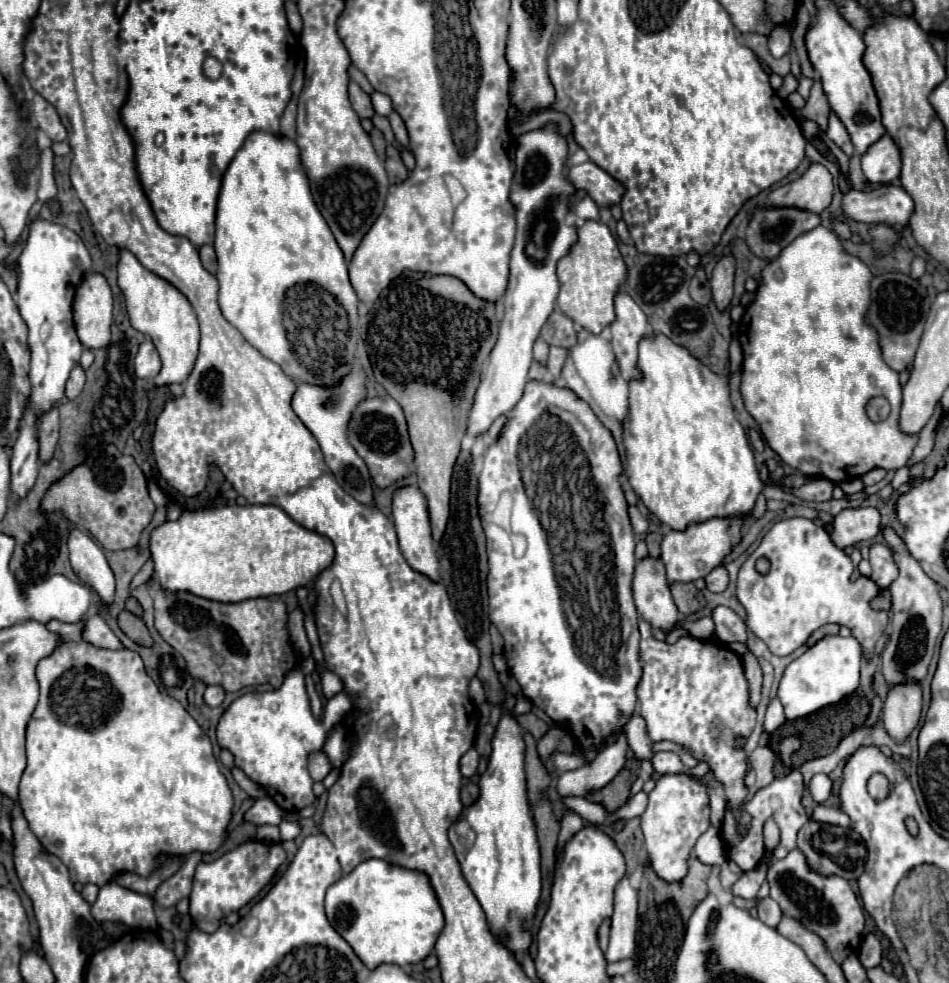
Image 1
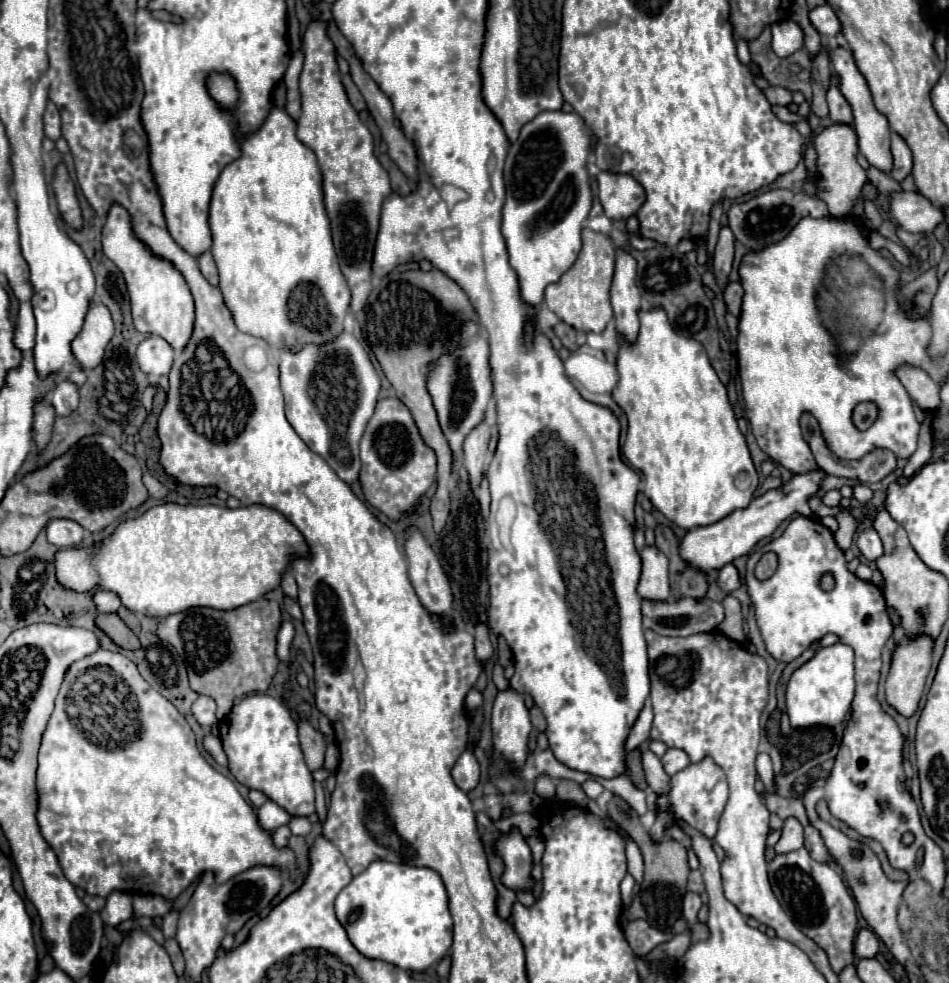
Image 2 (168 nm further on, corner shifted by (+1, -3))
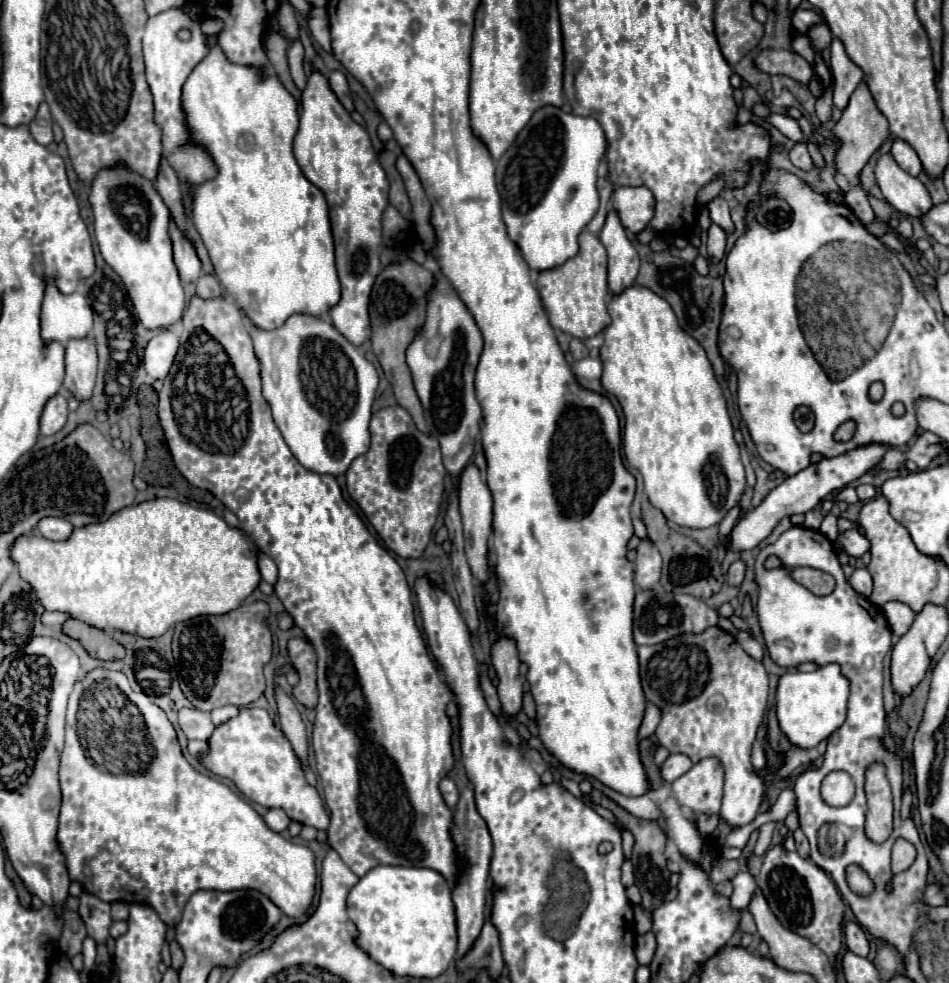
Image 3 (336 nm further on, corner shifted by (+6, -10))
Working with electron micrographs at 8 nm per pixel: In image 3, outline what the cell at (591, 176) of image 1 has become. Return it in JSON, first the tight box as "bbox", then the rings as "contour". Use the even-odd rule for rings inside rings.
{"bbox":[611,187,655,233],"contour":[[[617,187],[611,203],[621,223],[633,233],[641,233],[653,219],[655,201],[653,193],[645,187]]]}

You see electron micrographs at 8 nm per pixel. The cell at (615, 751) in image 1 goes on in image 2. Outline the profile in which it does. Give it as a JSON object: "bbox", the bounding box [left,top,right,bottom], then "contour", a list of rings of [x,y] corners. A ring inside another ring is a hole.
{"bbox":[624,700,652,752],"contour":[[[646,700],[644,708],[640,710],[640,716],[636,720],[636,724],[632,726],[626,742],[624,742],[624,750],[626,752],[632,752],[634,748],[638,748],[640,744],[644,744],[648,740],[648,734],[650,734],[650,726],[652,726],[652,706],[650,702]]]}

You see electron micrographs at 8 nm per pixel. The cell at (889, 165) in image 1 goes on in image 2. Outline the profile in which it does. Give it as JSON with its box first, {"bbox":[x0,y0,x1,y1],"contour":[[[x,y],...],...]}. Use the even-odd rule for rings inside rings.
{"bbox":[888,132,912,182],"contour":[[[896,132],[892,134],[892,158],[894,158],[894,166],[892,166],[892,170],[888,174],[896,182],[902,182],[912,170],[912,152]]]}

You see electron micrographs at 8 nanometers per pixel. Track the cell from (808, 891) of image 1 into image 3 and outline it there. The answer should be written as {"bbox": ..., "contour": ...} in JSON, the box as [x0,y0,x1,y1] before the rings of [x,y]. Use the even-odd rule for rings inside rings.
{"bbox":[757,845,845,961],"contour":[[[775,845],[765,853],[757,885],[765,901],[769,903],[773,915],[781,921],[781,925],[785,925],[785,929],[807,937],[831,961],[835,959],[843,941],[845,905],[837,891],[837,885],[821,867],[817,867],[811,859],[799,857],[797,851],[787,851],[783,845]]]}

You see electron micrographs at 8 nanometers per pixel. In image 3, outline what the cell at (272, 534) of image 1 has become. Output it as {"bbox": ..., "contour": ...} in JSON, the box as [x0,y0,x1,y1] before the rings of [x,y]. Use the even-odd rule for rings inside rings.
{"bbox":[11,499,261,637],"contour":[[[151,499],[151,501],[143,501],[139,505],[129,505],[129,507],[121,509],[121,511],[117,511],[117,513],[113,513],[113,517],[109,517],[107,521],[85,525],[81,529],[75,527],[71,537],[65,539],[65,541],[49,541],[49,539],[45,539],[41,535],[19,537],[13,543],[11,557],[13,557],[13,563],[15,563],[17,571],[19,571],[19,577],[25,583],[31,585],[31,591],[37,595],[37,599],[45,607],[45,611],[67,613],[71,619],[85,621],[87,625],[93,625],[93,627],[97,627],[101,631],[113,629],[113,631],[123,631],[123,633],[131,633],[131,635],[141,635],[141,637],[159,637],[169,627],[173,627],[175,623],[193,619],[197,615],[223,615],[223,613],[229,613],[229,611],[237,609],[239,603],[253,593],[253,589],[259,585],[259,579],[261,579],[259,569],[257,569],[257,547],[251,545],[245,539],[241,529],[229,527],[213,511],[191,507],[191,505],[181,503],[177,499]]]}

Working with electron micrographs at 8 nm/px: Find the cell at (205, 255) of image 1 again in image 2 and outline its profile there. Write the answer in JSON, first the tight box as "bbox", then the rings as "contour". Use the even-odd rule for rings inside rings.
{"bbox":[198,252,218,286],"contour":[[[204,252],[202,256],[198,256],[198,264],[200,264],[200,270],[204,274],[204,278],[216,286],[218,284],[218,272],[216,272],[216,264],[214,264],[214,258],[210,252]]]}

